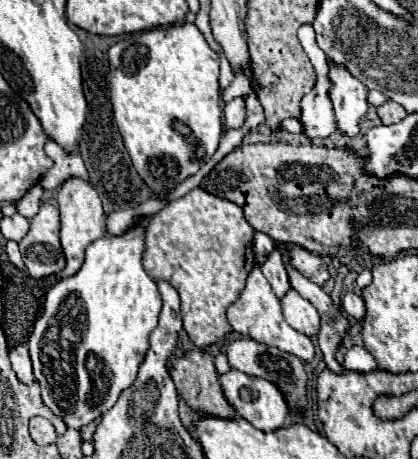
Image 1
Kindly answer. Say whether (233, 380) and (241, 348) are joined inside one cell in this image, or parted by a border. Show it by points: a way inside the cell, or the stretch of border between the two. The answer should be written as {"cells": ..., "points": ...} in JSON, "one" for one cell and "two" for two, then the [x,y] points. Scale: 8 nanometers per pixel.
{"cells":"two","points":[[231,369],[236,369],[236,371],[241,371],[252,377],[267,379],[270,383],[276,384],[276,387],[280,388],[285,398]]}

